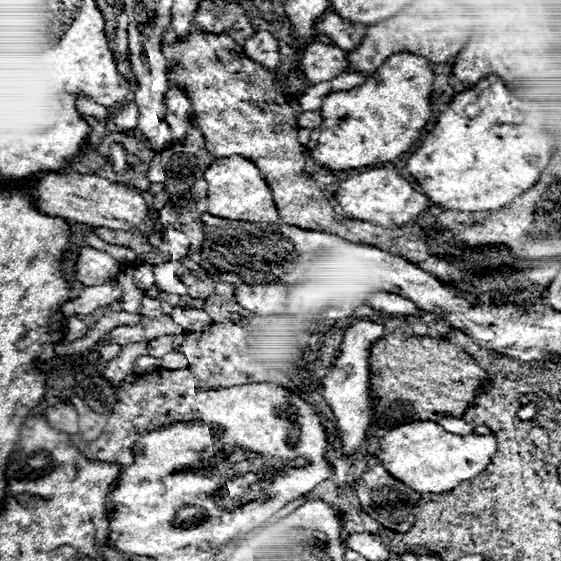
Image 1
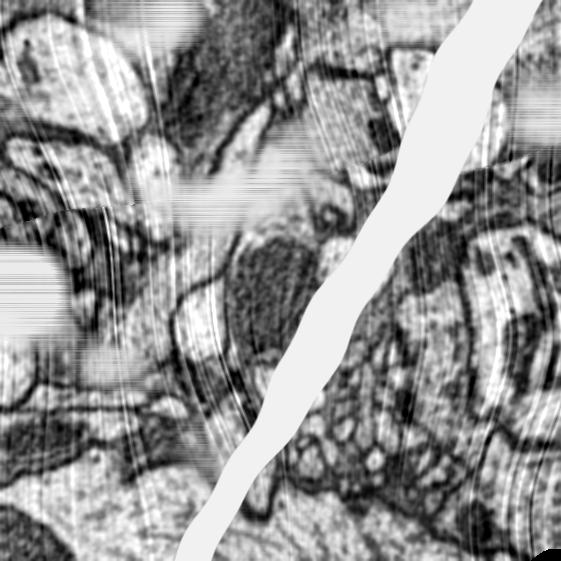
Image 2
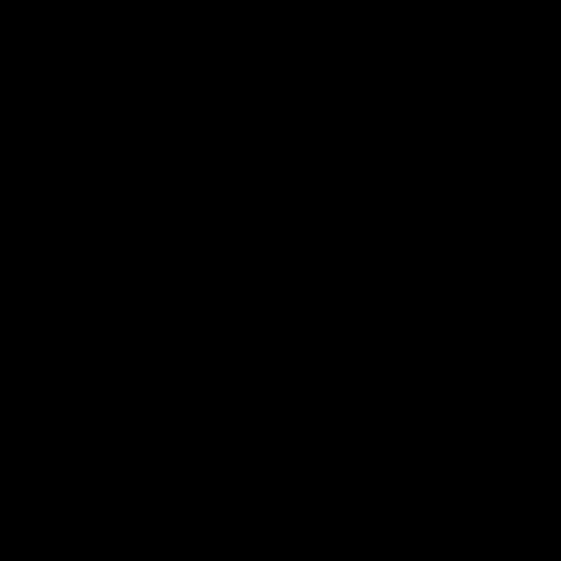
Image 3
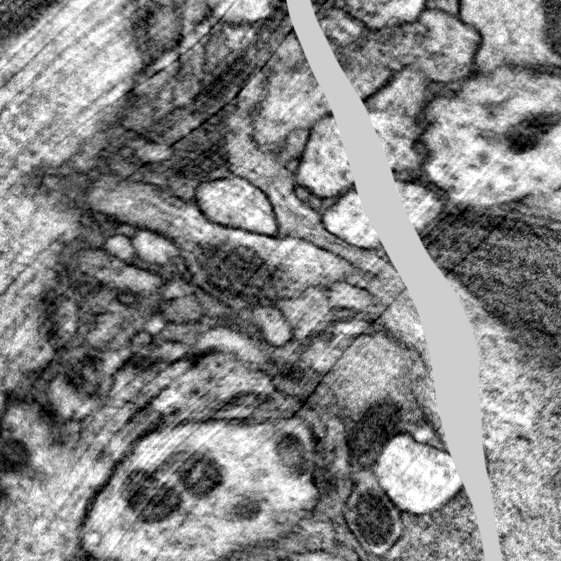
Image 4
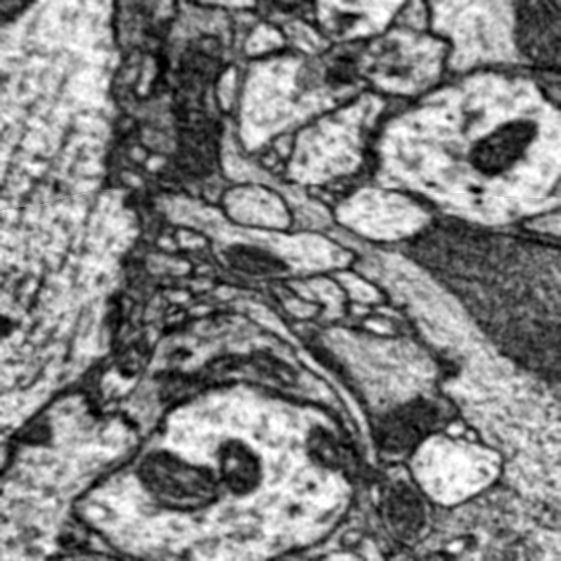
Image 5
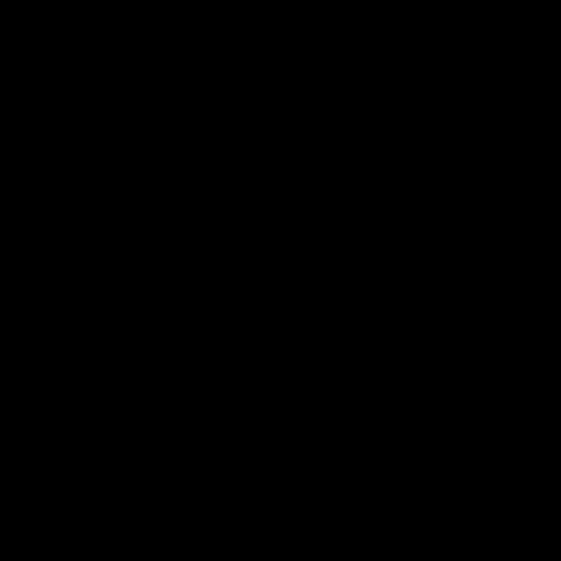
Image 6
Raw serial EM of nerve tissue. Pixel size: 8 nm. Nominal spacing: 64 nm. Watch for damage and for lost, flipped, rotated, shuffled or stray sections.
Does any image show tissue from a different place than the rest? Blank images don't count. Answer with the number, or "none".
none

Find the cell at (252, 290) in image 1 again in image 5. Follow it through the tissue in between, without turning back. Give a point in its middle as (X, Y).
(299, 309)

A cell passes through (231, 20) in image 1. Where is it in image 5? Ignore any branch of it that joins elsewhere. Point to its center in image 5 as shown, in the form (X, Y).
(184, 128)

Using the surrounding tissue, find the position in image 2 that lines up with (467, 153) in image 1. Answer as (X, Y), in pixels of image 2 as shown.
(84, 97)

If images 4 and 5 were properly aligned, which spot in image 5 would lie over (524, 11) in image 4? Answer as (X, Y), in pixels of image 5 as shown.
(497, 13)

